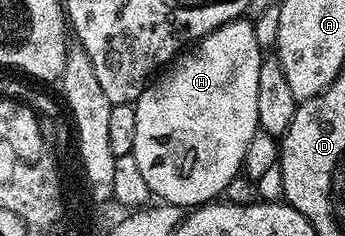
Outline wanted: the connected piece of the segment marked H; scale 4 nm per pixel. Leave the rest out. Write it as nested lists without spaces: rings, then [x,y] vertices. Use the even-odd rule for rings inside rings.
[[[247,20],[227,22],[225,26],[220,26],[214,32],[210,32],[191,48],[185,49],[183,52],[177,54],[164,67],[159,77],[136,97],[134,105],[136,107],[138,121],[136,121],[134,127],[134,148],[131,154],[135,160],[138,160],[139,171],[142,172],[143,179],[146,180],[146,184],[149,186],[151,193],[161,203],[168,203],[183,208],[195,208],[205,205],[213,200],[219,199],[225,193],[227,185],[241,173],[244,165],[244,157],[246,156],[246,148],[249,147],[250,142],[254,139],[260,125],[260,121],[258,120],[258,68],[260,67],[261,57],[262,48],[256,39],[255,25]]]

